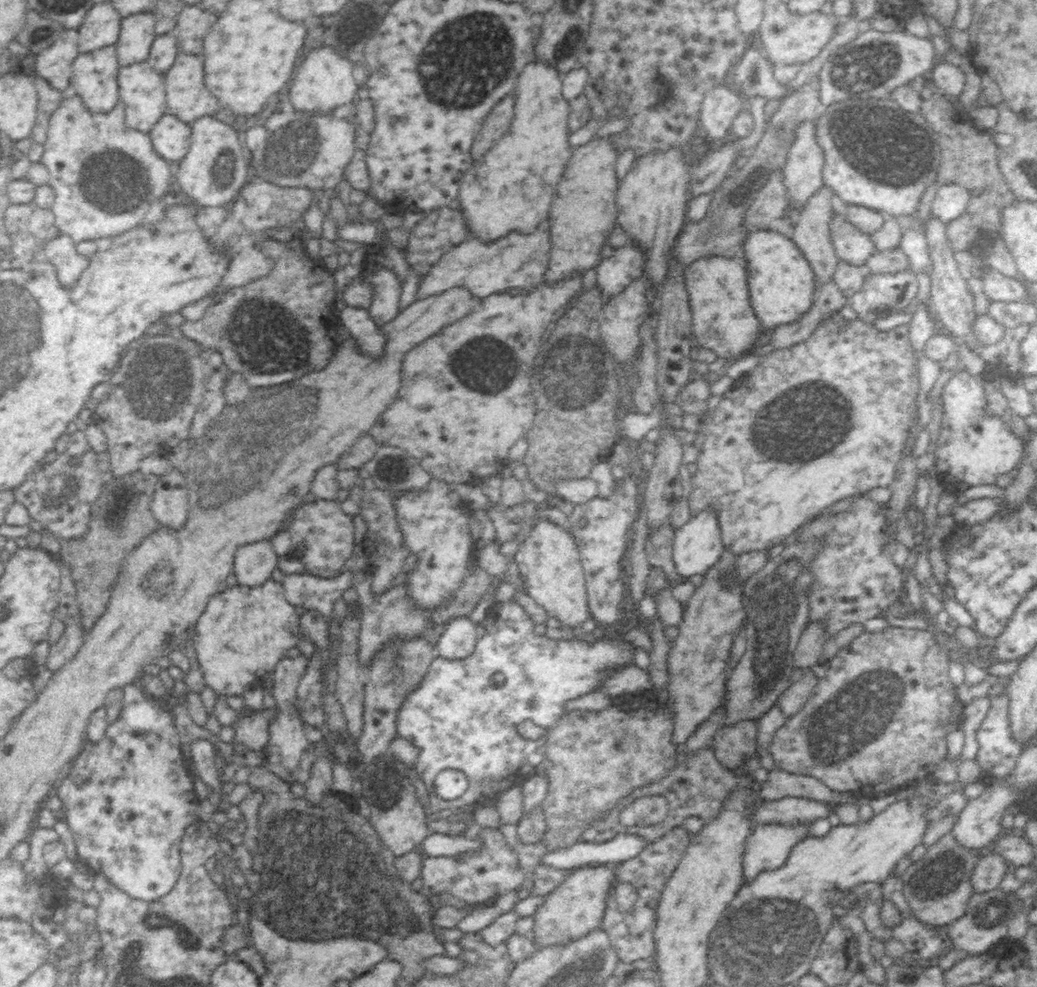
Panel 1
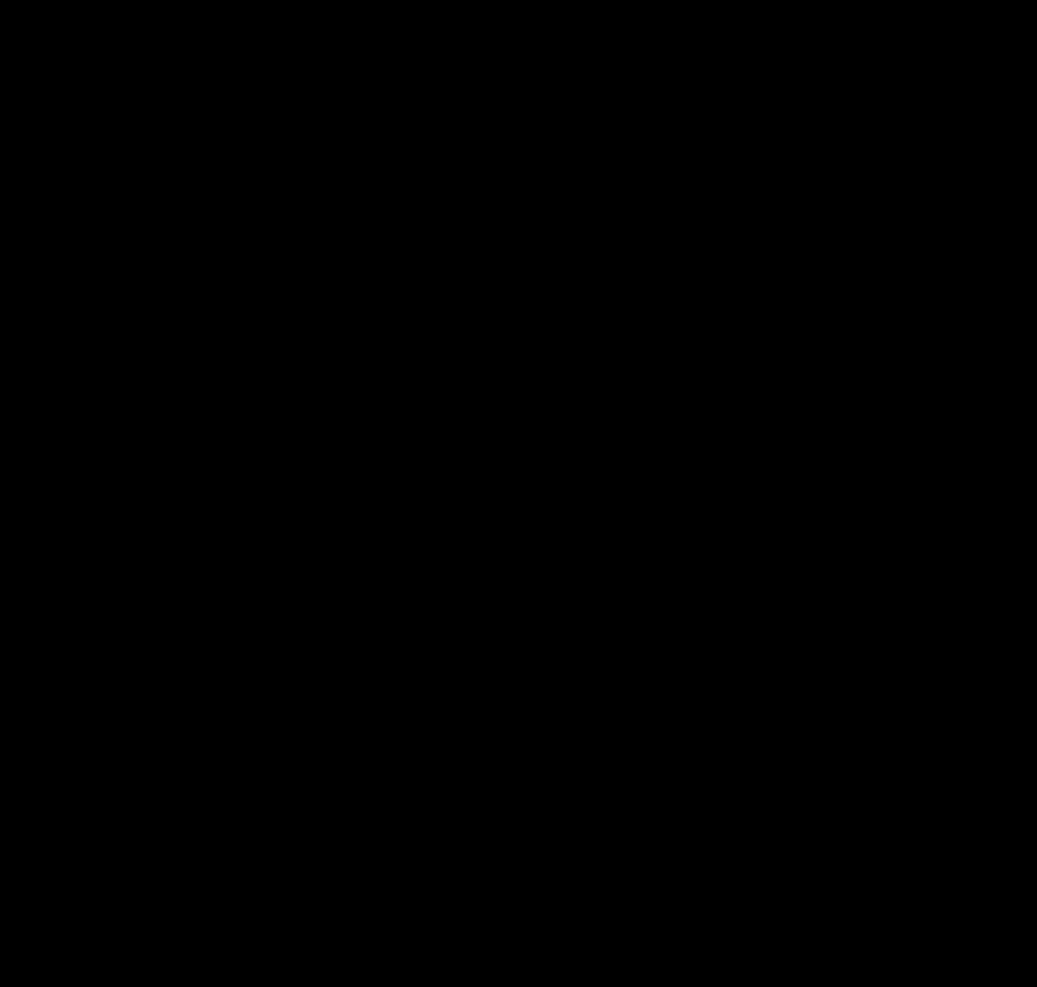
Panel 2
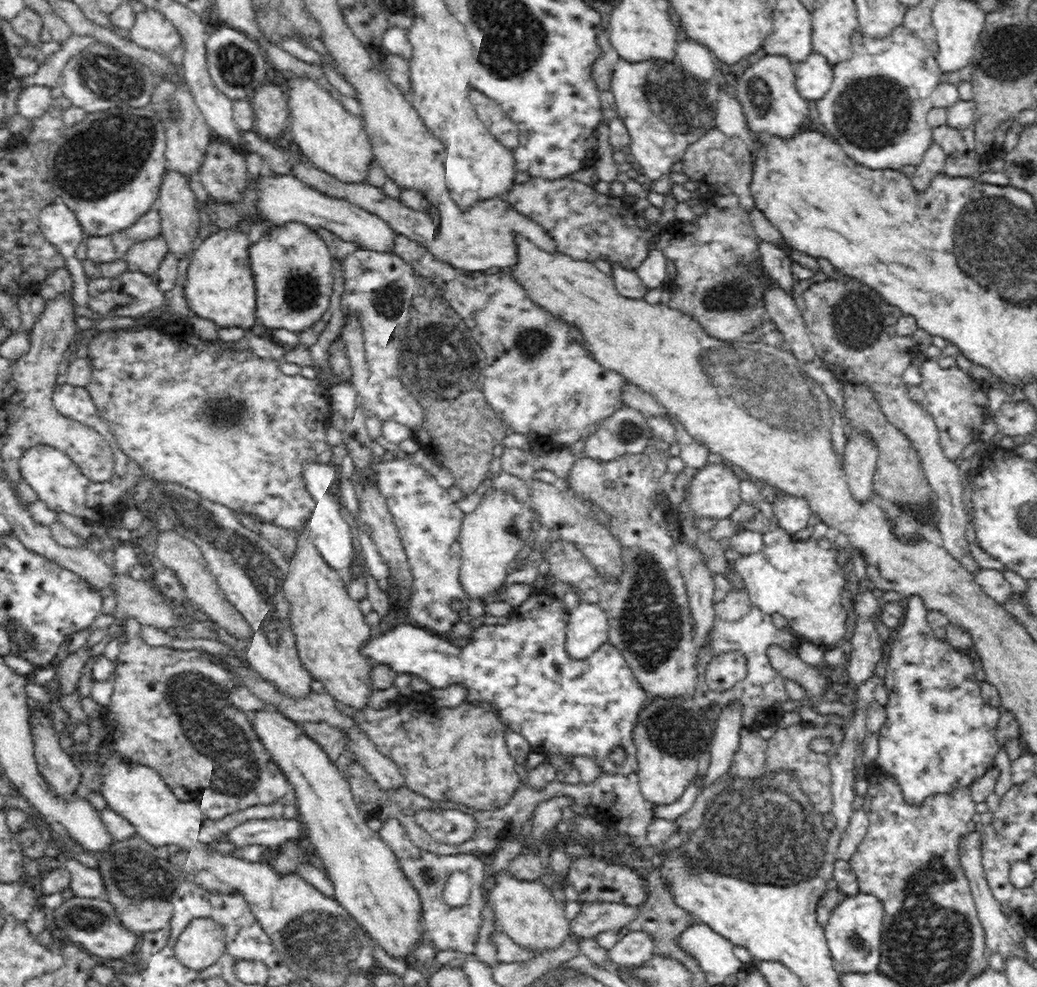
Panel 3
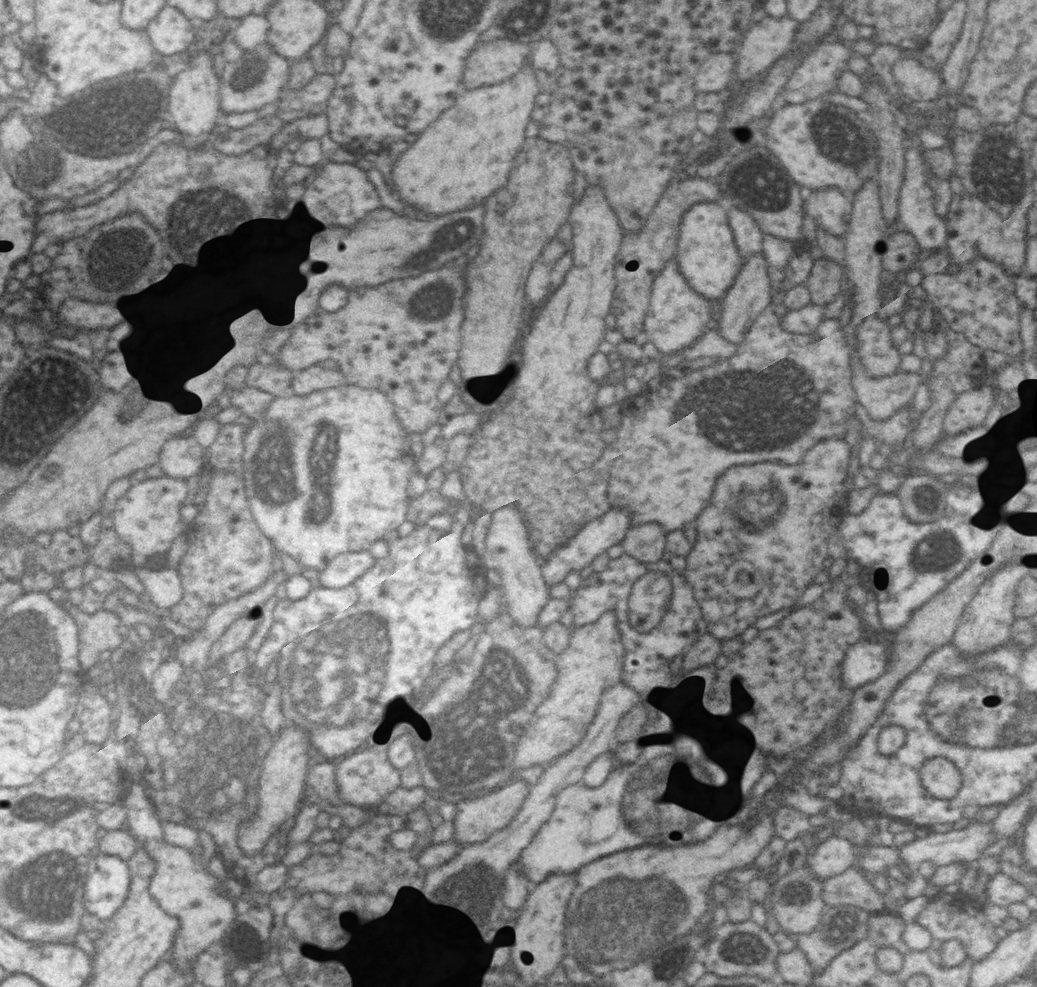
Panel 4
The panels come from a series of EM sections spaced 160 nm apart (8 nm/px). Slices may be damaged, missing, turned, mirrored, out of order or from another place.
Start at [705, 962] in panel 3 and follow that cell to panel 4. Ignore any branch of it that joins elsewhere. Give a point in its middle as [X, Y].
[200, 901]

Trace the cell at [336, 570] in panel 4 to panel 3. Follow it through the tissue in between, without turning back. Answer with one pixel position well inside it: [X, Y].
[587, 625]

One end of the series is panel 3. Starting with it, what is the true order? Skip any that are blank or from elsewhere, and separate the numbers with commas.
3, 1, 4

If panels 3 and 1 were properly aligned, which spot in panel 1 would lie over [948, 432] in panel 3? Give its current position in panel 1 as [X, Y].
[78, 504]

